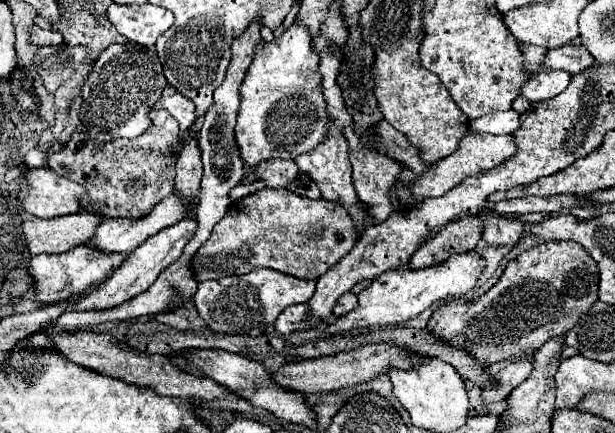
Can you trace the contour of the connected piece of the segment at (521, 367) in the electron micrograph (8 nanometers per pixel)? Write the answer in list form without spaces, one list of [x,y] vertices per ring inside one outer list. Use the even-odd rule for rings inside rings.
[[[535,351],[527,353],[527,357],[523,355],[517,361],[515,359],[513,361],[497,361],[489,369],[489,373],[499,385],[493,389],[483,389],[485,405],[505,399],[521,381],[525,381],[529,377],[529,373],[533,371],[533,361],[535,361]]]

